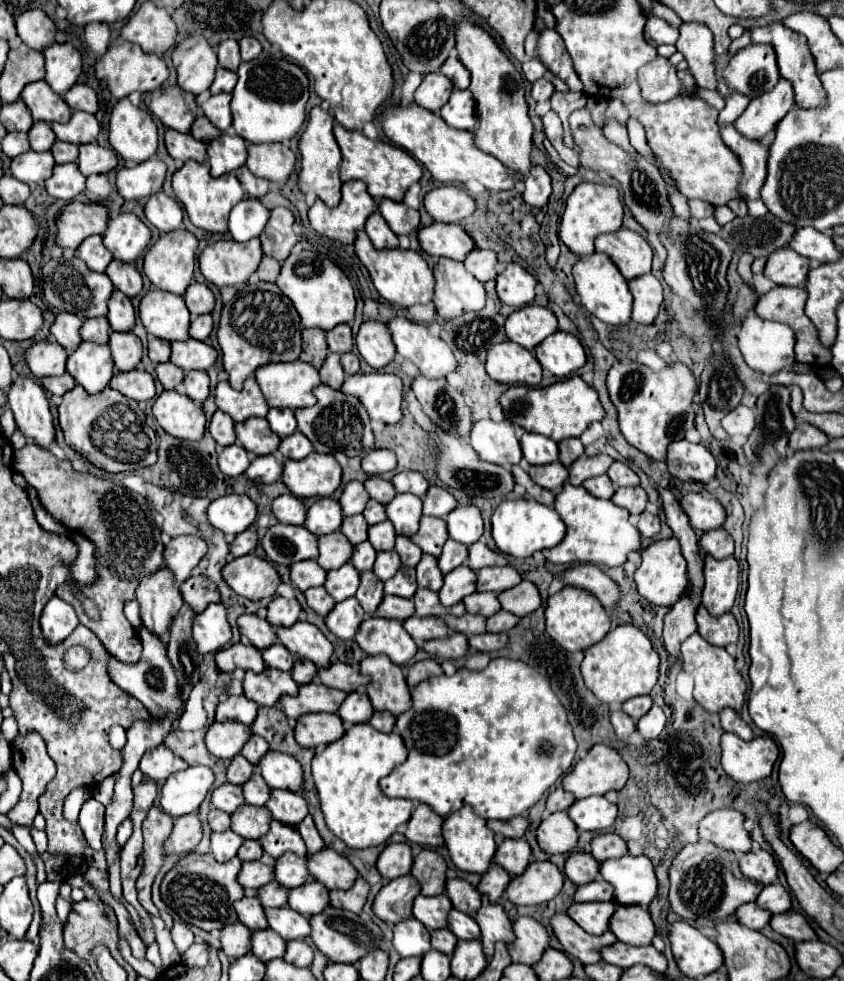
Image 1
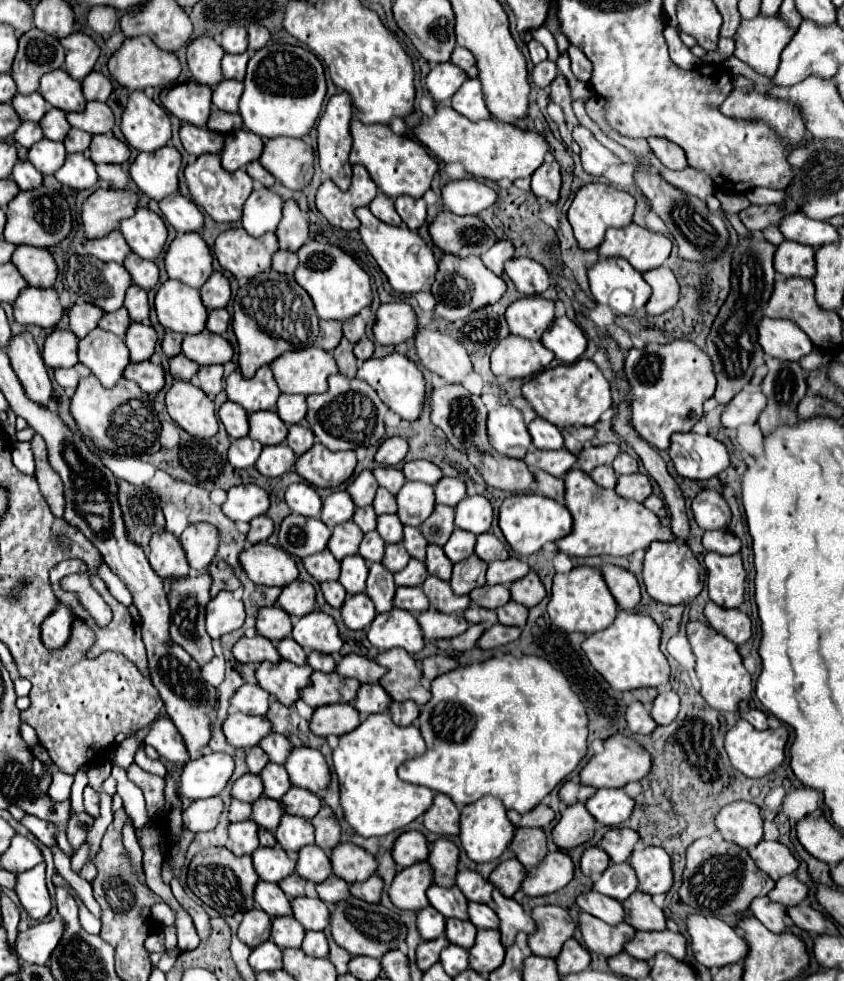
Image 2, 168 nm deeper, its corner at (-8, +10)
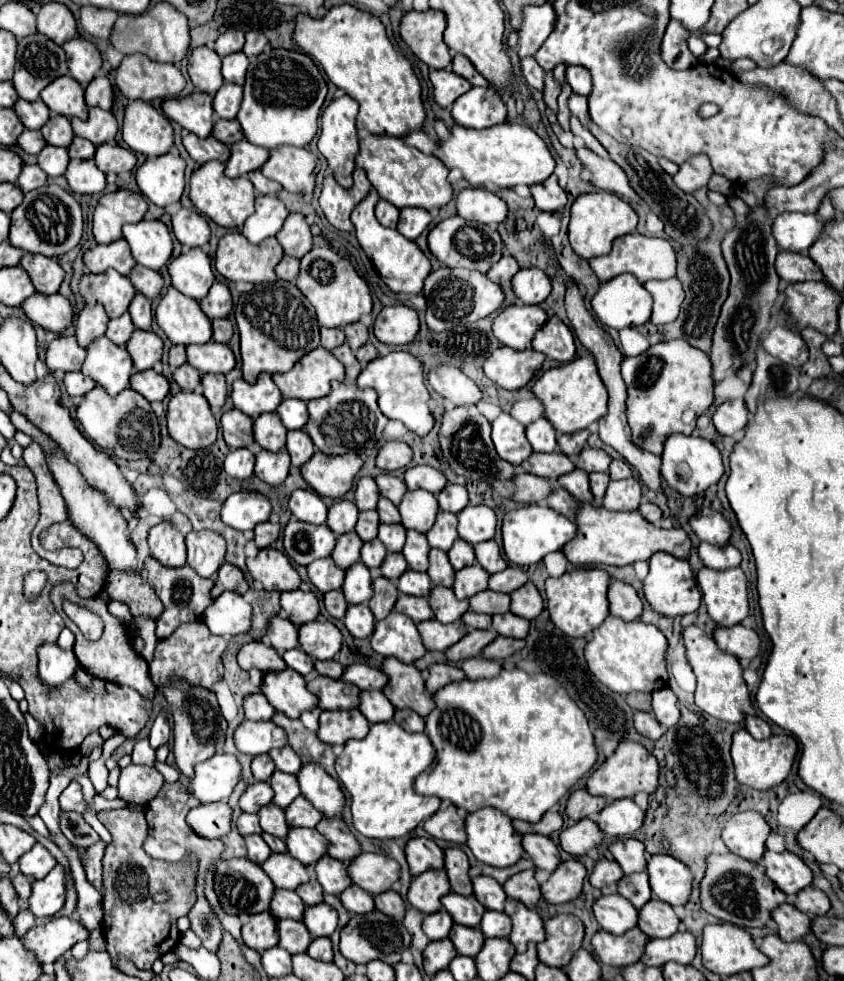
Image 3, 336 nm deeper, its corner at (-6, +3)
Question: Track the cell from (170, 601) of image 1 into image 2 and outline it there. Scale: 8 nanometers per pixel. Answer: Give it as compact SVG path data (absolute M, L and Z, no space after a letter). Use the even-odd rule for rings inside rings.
M163 529L163 533L155 533L149 541L149 563L155 569L155 573L169 583L173 577L187 577L189 565L185 559L185 551L179 543L179 539Z

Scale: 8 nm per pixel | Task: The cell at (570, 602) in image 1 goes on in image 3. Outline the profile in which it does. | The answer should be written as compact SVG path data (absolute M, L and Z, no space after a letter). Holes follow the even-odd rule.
M577 568L573 572L565 572L559 578L547 580L547 610L551 622L573 638L589 636L599 624L609 616L609 600L607 600L607 586L609 574L597 568Z

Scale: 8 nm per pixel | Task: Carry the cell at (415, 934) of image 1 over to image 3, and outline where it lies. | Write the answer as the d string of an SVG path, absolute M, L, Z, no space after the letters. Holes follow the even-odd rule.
M441 908L439 912L433 912L429 914L425 920L423 920L423 932L429 940L443 940L449 936L453 928L453 918Z

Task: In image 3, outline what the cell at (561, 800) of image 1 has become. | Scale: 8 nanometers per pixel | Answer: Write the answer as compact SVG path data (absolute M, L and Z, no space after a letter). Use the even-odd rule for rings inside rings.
M575 790L565 806L565 812L571 820L581 820L581 818L591 818L597 816L597 812L605 806L605 798L601 796L591 796L587 790Z

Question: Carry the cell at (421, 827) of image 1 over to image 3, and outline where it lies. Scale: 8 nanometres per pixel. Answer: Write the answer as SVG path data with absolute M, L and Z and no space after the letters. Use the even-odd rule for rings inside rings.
M449 804L447 808L437 810L429 820L425 820L423 828L433 838L441 838L441 840L455 842L455 844L465 842L465 822L457 814L457 808L453 804Z

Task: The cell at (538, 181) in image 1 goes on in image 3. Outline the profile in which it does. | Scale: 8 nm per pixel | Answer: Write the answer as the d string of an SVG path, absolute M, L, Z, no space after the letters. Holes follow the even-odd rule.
M549 176L545 182L531 186L531 196L535 200L535 206L543 212L555 212L565 206L567 196L565 190L557 184L557 176Z

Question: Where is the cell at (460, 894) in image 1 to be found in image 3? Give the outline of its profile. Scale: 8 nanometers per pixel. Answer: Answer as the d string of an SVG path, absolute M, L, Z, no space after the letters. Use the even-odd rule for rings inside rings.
M489 876L471 878L471 884L473 884L473 896L477 898L477 902L481 902L487 910L503 910L507 896L505 896L501 884L497 884Z

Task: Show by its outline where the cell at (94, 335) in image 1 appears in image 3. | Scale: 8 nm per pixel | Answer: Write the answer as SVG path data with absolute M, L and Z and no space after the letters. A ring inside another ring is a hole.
M125 312L123 316L109 320L105 336L107 336L111 342L115 342L117 346L125 346L127 340L131 338L133 330L135 330L135 326L133 326L133 322L131 322L131 316Z

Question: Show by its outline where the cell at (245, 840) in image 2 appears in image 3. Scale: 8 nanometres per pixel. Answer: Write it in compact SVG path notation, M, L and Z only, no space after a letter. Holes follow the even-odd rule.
M259 834L245 836L245 848L247 848L247 860L251 860L255 864L265 862L269 858L269 854L271 854L269 846L265 844L265 840Z

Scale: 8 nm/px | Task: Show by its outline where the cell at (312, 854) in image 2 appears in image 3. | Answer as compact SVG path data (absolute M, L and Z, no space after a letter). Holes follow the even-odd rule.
M321 856L321 860L315 864L315 874L317 874L317 882L321 884L325 894L339 896L339 892L343 892L347 886L351 886L351 880L349 880L345 868L347 868L345 862L339 862L331 856Z

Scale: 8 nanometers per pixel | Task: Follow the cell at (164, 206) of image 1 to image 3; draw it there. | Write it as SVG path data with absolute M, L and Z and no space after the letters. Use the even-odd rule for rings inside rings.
M181 208L171 216L173 234L183 244L183 248L205 246L209 242L209 224L195 210Z

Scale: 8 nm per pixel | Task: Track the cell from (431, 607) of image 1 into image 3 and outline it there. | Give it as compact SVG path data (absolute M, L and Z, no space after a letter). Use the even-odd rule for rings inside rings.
M433 586L429 592L429 606L439 622L449 624L463 616L469 610L469 600L457 600L451 588L437 588Z

